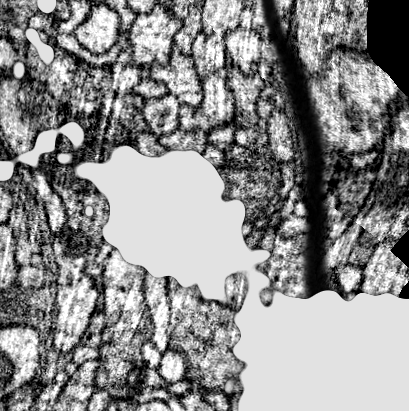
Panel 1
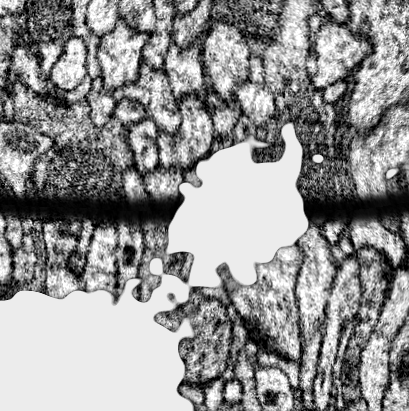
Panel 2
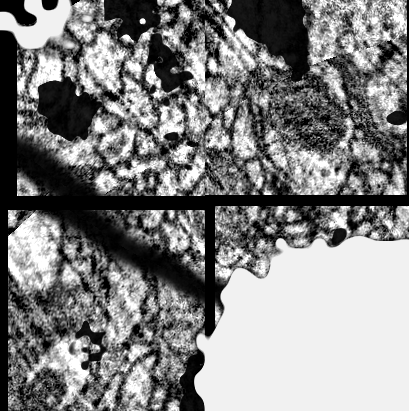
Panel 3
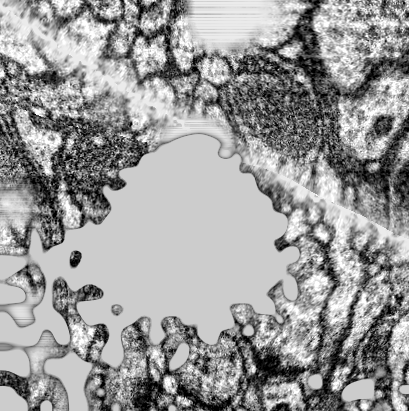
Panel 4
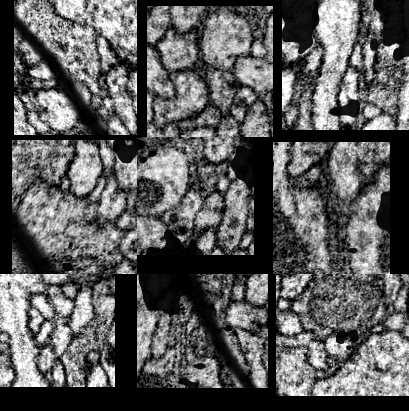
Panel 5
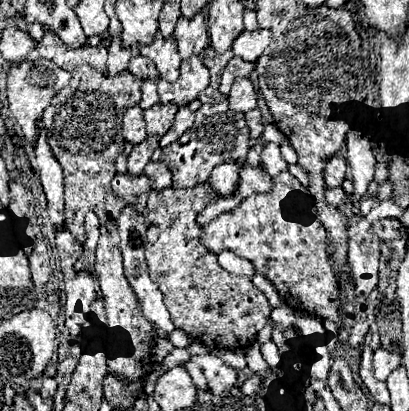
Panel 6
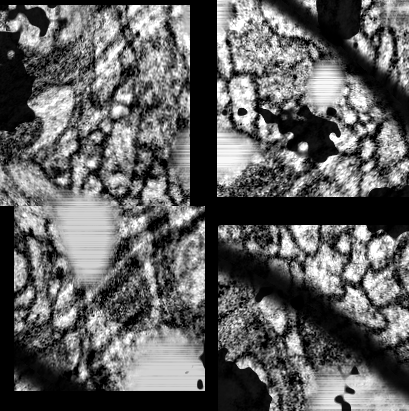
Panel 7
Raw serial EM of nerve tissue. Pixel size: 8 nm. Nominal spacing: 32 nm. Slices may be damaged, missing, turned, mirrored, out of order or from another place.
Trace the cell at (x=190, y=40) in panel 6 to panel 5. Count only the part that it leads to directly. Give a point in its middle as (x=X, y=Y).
(x=180, y=52)

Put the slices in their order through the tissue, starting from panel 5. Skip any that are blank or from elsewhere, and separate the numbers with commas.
5, 7, 3, 1, 2, 4, 6

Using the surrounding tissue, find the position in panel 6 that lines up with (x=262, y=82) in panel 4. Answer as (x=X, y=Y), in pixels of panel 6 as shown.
(x=303, y=41)

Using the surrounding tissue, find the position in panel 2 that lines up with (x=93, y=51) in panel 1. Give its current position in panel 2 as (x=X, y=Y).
(x=69, y=87)

